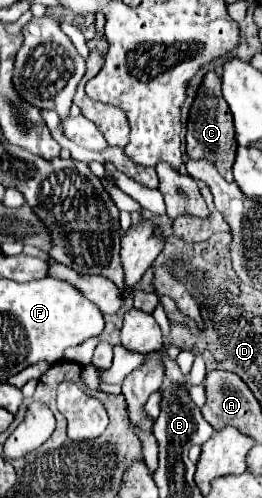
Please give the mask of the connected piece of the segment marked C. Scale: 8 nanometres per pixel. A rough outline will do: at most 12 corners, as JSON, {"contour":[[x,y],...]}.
{"contour":[[209,72],[187,120],[187,156],[233,180],[237,150],[221,78]]}

